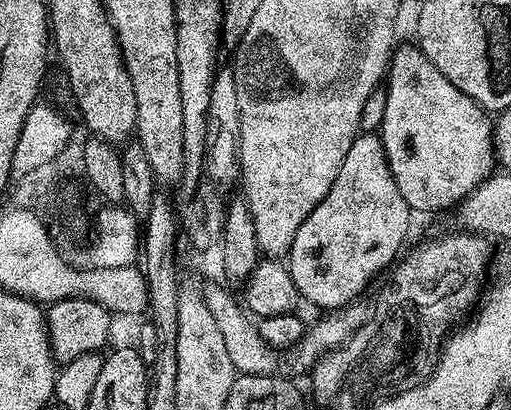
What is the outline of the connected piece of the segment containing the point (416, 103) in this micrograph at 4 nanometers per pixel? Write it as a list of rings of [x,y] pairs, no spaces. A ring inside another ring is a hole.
[[[398,44],[394,48],[393,56],[389,59],[385,94],[387,107],[383,110],[379,136],[395,179],[395,187],[399,187],[399,192],[403,194],[403,199],[407,199],[414,214],[452,210],[476,185],[494,172],[494,122],[490,114],[470,97],[463,95],[463,91],[459,91],[455,83],[444,77],[439,67],[435,67],[435,63],[431,63],[431,59],[427,59],[427,55],[423,55],[416,44]]]

